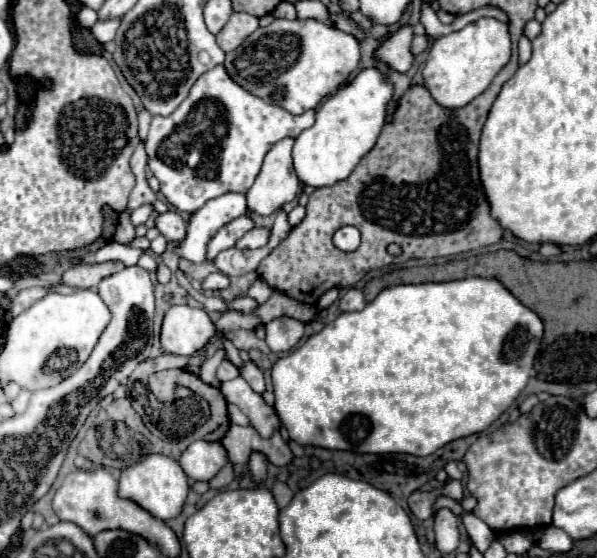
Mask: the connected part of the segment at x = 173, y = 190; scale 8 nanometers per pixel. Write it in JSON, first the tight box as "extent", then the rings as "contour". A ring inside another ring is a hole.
{"extent":[146,65,314,213],"contour":[[[222,65],[204,73],[192,87],[190,97],[168,117],[154,117],[146,155],[148,167],[160,181],[160,193],[178,211],[196,213],[206,201],[224,193],[246,193],[260,173],[264,155],[284,137],[298,137],[314,125],[314,109],[292,115],[278,105],[268,105],[260,97],[244,91],[228,79]],[[222,121],[222,131],[212,131],[212,125]],[[194,137],[220,137],[220,147],[198,143]]]}

